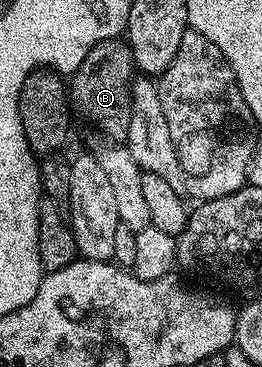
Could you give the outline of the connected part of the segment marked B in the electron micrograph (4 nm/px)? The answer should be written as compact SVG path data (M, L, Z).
M122 37L100 41L71 75L74 76L68 79L68 99L73 110L77 114L79 111L106 138L107 144L125 144L130 124L130 85L136 78L129 43Z

